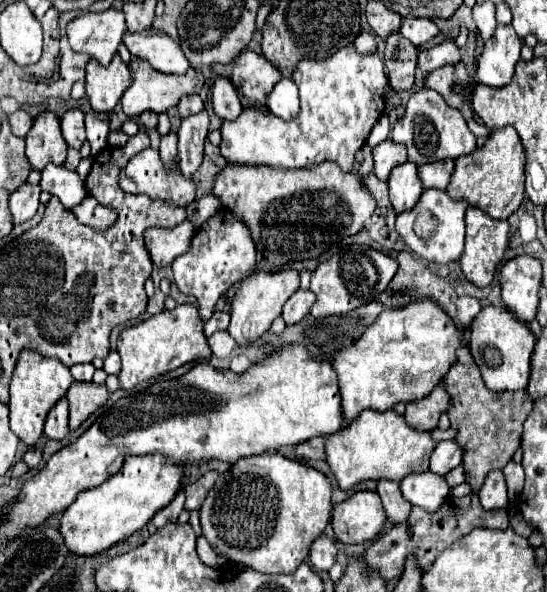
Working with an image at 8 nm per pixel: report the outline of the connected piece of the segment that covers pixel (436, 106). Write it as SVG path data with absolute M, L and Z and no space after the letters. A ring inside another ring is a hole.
M422 88L408 100L406 114L392 130L392 140L404 144L408 148L408 160L418 166L446 158L456 160L458 156L470 154L476 148L476 136L470 132L462 114L456 108L450 108L442 96L430 88Z

